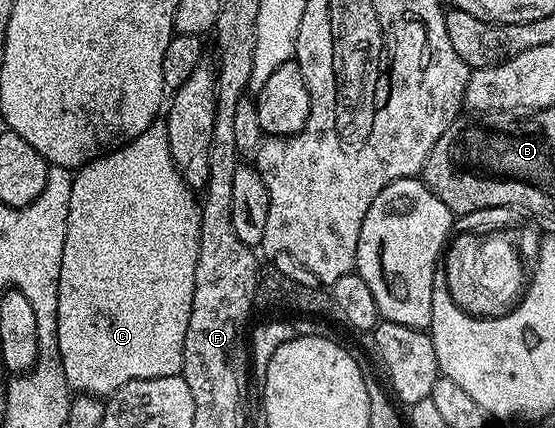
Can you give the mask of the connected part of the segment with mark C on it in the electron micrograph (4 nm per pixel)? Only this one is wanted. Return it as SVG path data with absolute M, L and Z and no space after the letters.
M156 122L135 140L91 159L73 173L72 202L68 202L68 234L64 238L64 258L60 258L60 286L58 287L58 356L64 366L64 378L71 390L99 398L109 397L120 386L144 378L176 376L182 370L184 334L188 334L188 318L192 314L192 294L196 282L196 258L200 242L202 209L195 189L189 188L172 162L165 123Z

